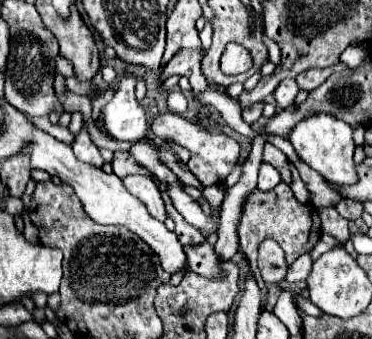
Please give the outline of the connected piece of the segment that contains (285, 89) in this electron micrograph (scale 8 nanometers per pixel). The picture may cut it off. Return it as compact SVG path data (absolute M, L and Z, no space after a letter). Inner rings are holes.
M283 79L283 81L277 85L273 97L275 97L277 105L279 105L281 109L285 109L285 107L291 107L291 105L293 105L297 93L299 93L297 81L295 81L295 79Z

